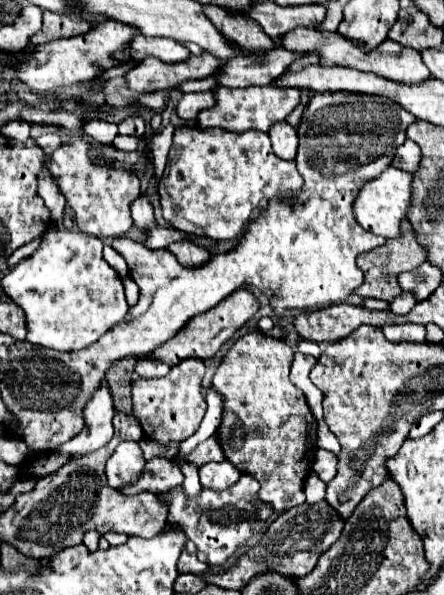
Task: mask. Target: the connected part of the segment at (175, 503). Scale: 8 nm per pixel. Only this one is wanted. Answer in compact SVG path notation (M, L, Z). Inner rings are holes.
M242 475L232 487L224 491L202 489L194 499L186 499L184 489L178 485L166 491L166 499L170 499L168 523L174 523L182 527L182 531L186 531L186 537L198 549L196 555L200 561L208 565L222 565L240 547L240 543L246 543L254 537L258 539L262 535L266 519L270 517L272 511L270 507L266 507L266 503L258 501L256 493L258 481L250 475Z

